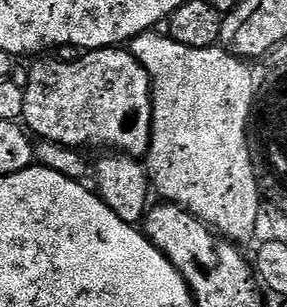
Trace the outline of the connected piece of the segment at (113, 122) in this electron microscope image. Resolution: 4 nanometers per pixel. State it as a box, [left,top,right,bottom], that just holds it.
[24,48,154,159]

